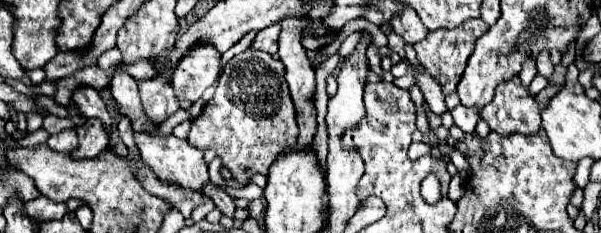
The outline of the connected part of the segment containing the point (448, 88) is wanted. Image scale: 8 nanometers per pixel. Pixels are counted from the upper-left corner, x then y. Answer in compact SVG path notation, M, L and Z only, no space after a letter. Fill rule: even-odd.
M475 18L475 20L467 20L465 24L461 24L459 28L453 28L453 30L435 30L435 32L429 32L429 36L415 46L415 52L417 52L417 60L427 68L427 72L431 76L435 76L443 88L443 94L453 94L457 84L459 84L459 78L465 70L465 62L469 58L469 54L473 52L473 46L475 46L475 40L487 30L487 24L481 20L481 18Z

